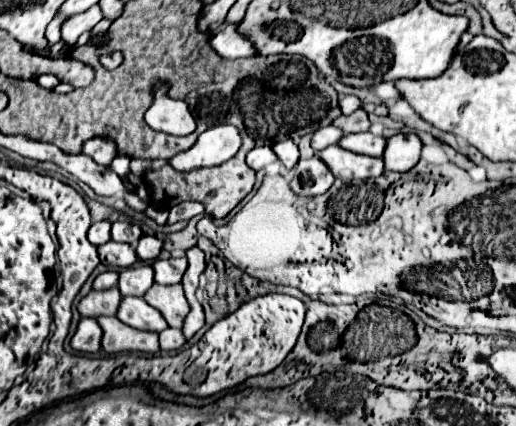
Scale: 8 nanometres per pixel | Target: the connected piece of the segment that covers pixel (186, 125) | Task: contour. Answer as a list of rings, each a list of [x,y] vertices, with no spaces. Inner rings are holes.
[[[154,86],[154,104],[146,112],[146,122],[150,128],[172,134],[172,136],[188,136],[196,130],[196,122],[182,100],[172,100],[166,96],[168,86]]]

